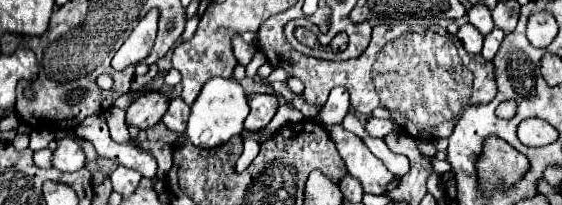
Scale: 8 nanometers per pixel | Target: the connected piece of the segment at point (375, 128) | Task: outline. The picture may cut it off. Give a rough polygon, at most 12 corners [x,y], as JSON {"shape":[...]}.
{"shape":[[371,117],[365,123],[369,135],[385,137],[399,131],[391,119]]}

